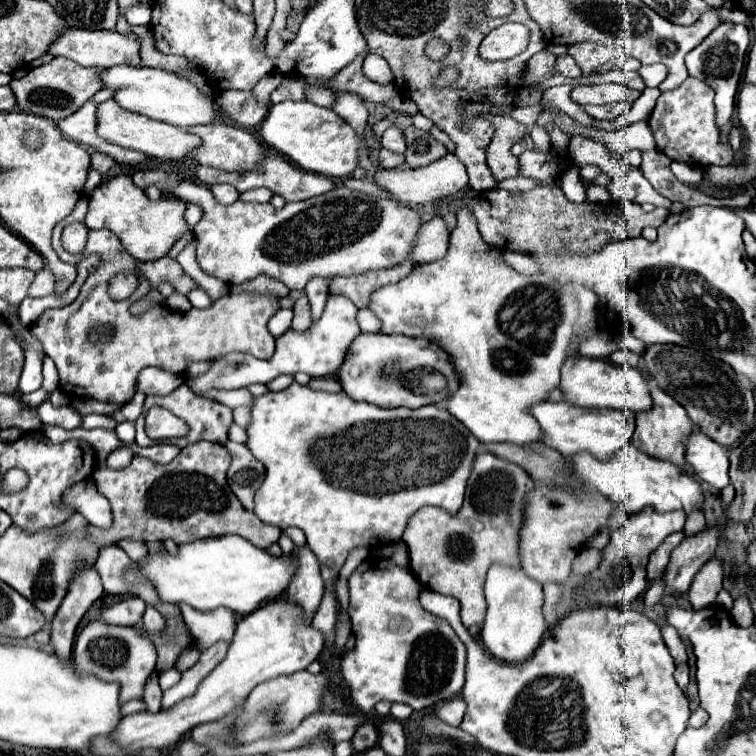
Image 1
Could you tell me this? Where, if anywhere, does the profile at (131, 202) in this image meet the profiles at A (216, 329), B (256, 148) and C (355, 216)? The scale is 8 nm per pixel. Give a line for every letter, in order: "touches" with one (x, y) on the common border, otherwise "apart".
A: touches (118, 240)
B: apart
C: touches (179, 198)

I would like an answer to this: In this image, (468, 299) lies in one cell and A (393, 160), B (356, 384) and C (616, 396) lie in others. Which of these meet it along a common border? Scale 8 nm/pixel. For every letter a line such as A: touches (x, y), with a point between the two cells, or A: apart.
A: apart
B: touches (440, 348)
C: touches (559, 372)

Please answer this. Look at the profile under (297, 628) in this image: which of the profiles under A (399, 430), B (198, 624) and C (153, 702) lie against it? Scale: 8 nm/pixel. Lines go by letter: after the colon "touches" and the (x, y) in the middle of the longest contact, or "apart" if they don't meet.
A: touches (320, 632)
B: touches (234, 632)
C: touches (153, 712)

